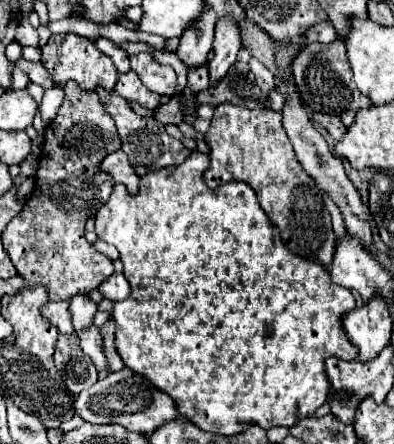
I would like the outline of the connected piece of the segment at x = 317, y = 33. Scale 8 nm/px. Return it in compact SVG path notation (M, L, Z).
M329 20L321 22L321 24L315 24L311 26L305 34L303 34L303 44L311 44L311 42L323 42L323 44L329 44L335 40L335 28Z

